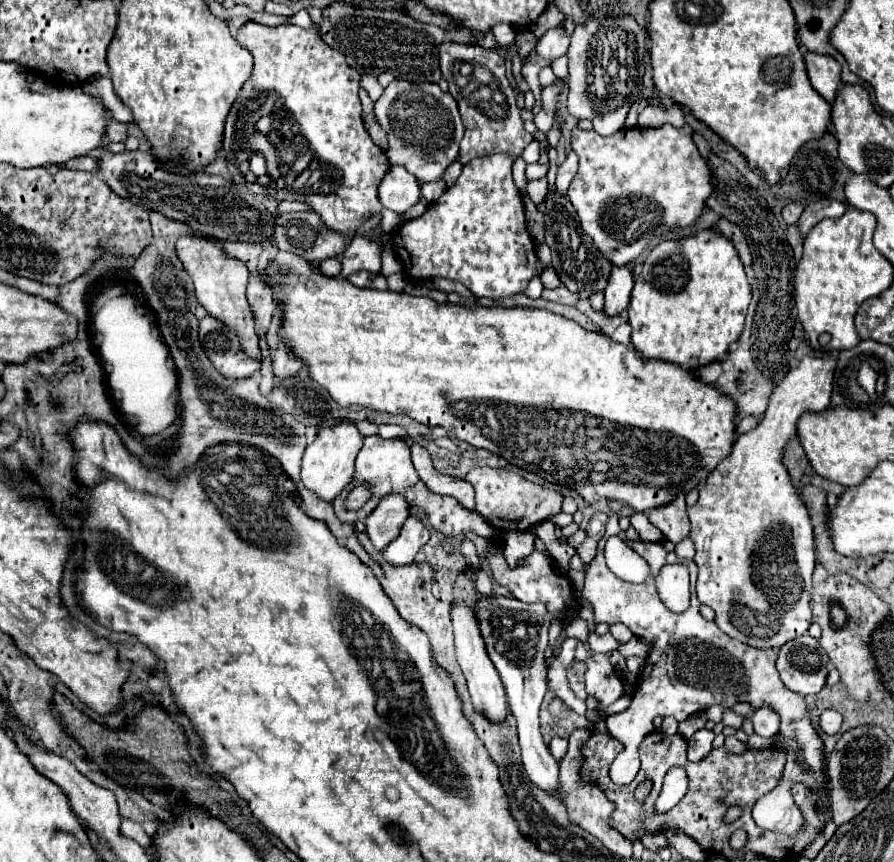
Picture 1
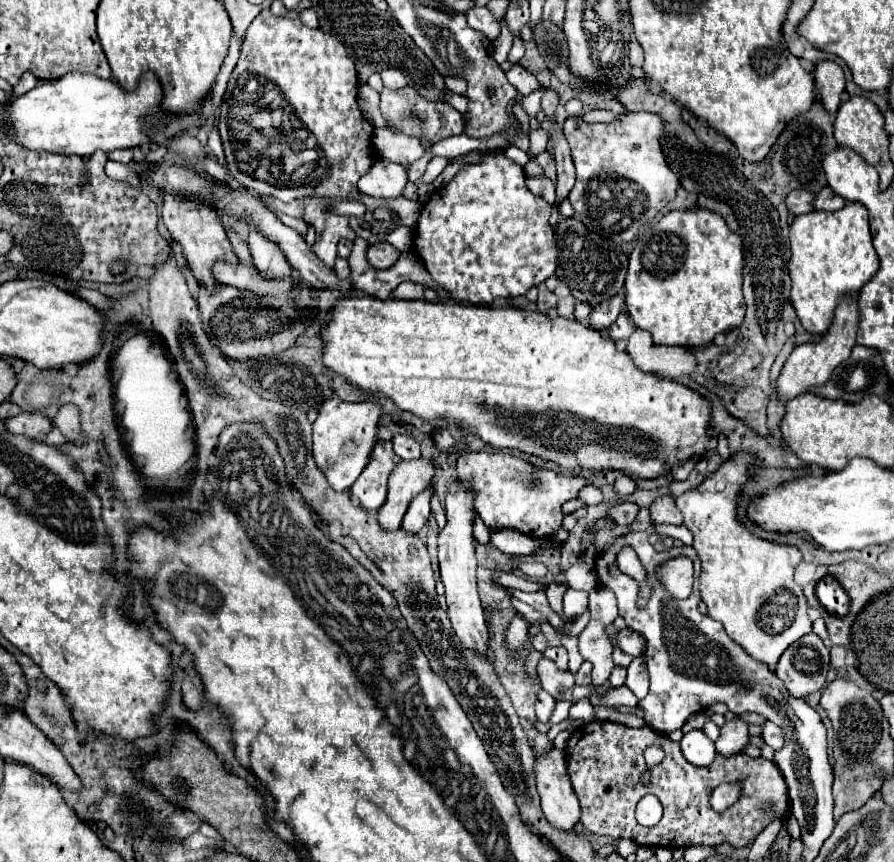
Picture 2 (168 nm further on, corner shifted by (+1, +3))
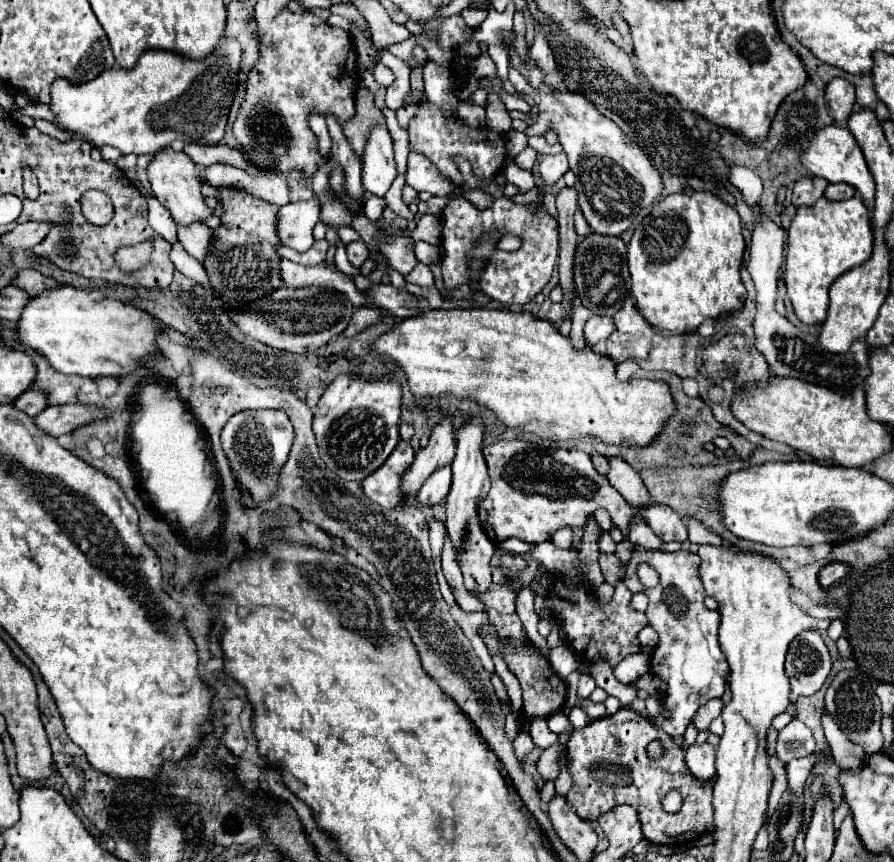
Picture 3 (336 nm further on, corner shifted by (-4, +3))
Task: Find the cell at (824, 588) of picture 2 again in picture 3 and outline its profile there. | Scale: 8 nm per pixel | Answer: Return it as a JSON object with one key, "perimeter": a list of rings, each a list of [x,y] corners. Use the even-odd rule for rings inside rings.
{"perimeter":[[[832,562],[820,570],[818,582],[822,588],[832,588],[832,586],[840,584],[846,576],[848,576],[848,566],[840,564],[840,562]]]}

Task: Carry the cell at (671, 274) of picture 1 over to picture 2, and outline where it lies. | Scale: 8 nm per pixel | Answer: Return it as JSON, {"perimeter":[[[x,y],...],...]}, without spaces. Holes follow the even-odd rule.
{"perimeter":[[[705,208],[671,210],[659,222],[641,230],[629,254],[629,270],[625,280],[629,316],[637,328],[651,332],[655,344],[665,346],[703,346],[711,344],[719,332],[741,326],[745,316],[743,302],[743,243],[729,230],[723,216]]]}

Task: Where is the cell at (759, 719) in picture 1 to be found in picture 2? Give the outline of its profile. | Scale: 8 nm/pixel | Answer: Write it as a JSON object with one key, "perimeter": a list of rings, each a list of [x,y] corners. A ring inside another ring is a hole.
{"perimeter":[[[767,722],[763,726],[763,740],[767,746],[771,746],[775,752],[783,748],[783,742],[785,742],[785,734],[779,726],[775,726],[773,722]]]}

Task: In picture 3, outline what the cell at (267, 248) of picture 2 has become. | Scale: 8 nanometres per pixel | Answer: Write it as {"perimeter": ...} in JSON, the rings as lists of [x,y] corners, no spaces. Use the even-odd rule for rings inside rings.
{"perimeter":[[[316,198],[290,202],[278,210],[278,240],[296,252],[306,252],[314,244],[312,228],[320,214],[320,204]]]}

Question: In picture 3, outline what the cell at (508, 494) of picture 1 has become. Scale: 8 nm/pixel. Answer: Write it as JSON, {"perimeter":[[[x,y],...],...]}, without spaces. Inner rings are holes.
{"perimeter":[[[496,442],[482,448],[492,488],[488,496],[478,506],[478,518],[492,542],[504,538],[520,538],[528,544],[546,542],[562,526],[582,528],[588,514],[594,514],[596,508],[606,508],[612,516],[614,526],[618,526],[624,536],[628,532],[630,520],[640,514],[654,534],[662,542],[686,542],[686,526],[680,516],[660,504],[652,504],[644,510],[634,510],[626,500],[616,492],[604,474],[598,474],[590,456],[582,450],[566,450],[566,446],[556,444],[552,448],[534,448],[526,442]]]}

